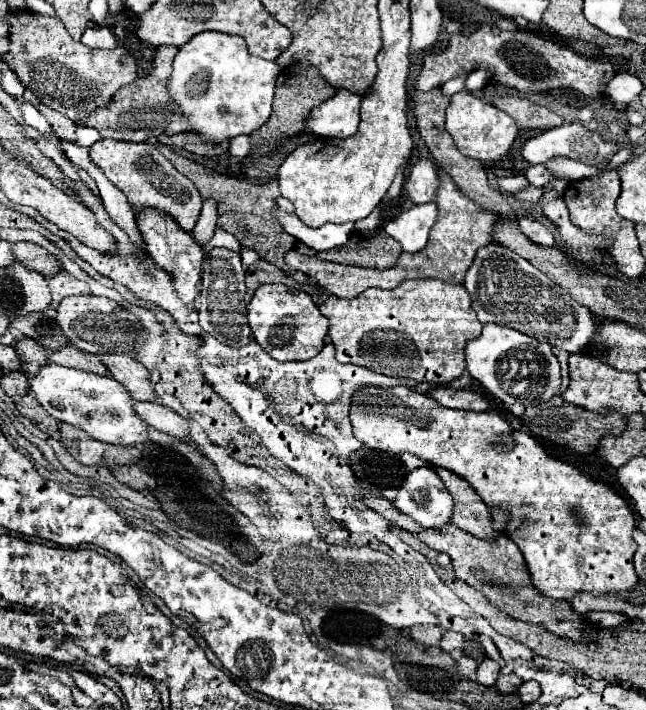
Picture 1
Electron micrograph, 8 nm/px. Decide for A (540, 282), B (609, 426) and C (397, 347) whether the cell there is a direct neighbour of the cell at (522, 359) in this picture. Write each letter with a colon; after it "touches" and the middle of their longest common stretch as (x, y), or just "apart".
A: touches (520, 332)
B: touches (542, 402)
C: touches (465, 346)

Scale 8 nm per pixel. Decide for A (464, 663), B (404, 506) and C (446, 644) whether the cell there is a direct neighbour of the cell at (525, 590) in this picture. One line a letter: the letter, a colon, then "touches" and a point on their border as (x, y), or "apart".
A: apart
B: touches (416, 521)
C: apart

